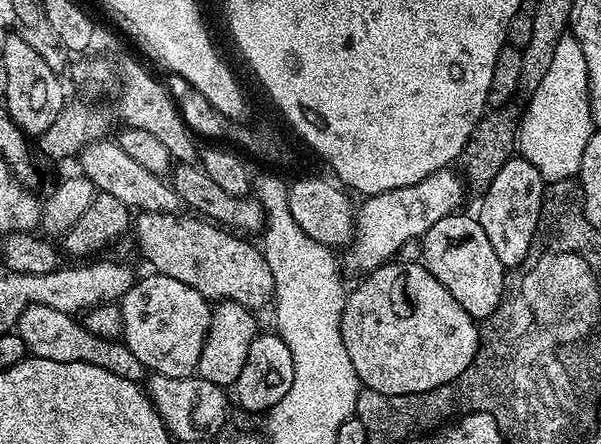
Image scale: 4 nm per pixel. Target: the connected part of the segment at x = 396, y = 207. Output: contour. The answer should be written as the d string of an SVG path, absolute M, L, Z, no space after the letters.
M452 169L438 171L436 174L418 181L414 185L406 185L402 189L390 189L386 193L367 196L364 203L355 208L354 211L354 234L350 246L347 248L348 259L352 262L352 267L359 273L373 271L376 267L381 267L384 263L389 262L393 257L398 256L399 250L406 241L411 239L423 240L425 233L432 228L442 217L453 214L456 207L464 199L465 180L452 172Z

